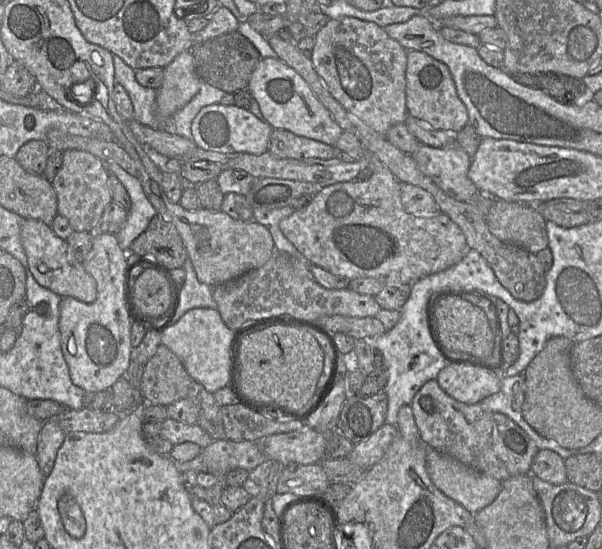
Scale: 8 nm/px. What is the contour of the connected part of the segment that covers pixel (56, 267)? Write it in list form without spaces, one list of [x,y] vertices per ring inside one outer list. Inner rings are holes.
[[[24,218],[20,227],[20,236],[29,269],[39,285],[61,297],[74,297],[84,303],[92,303],[96,300],[95,280],[86,271],[83,262],[75,258],[67,241],[58,237],[49,225],[37,219]]]

